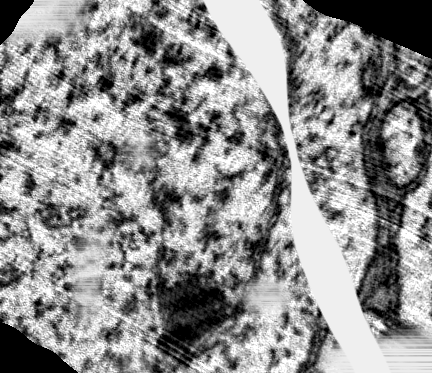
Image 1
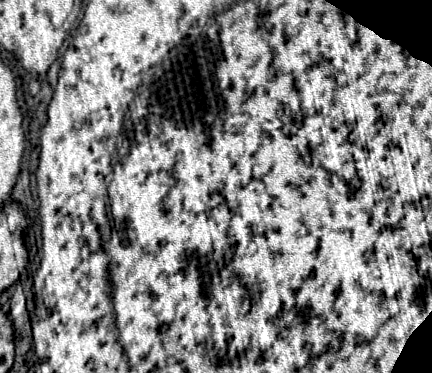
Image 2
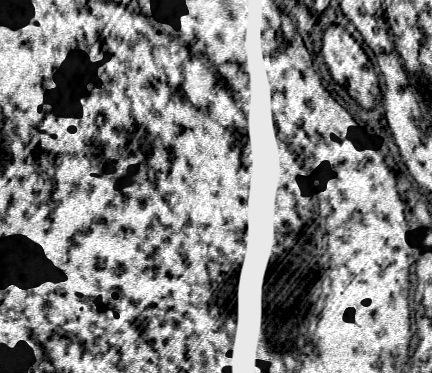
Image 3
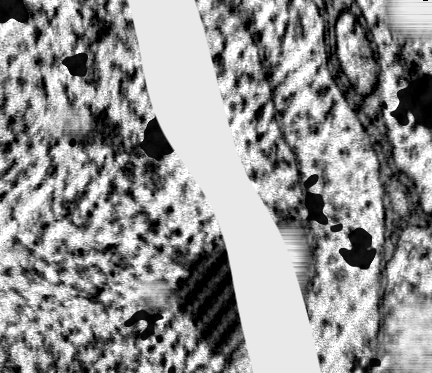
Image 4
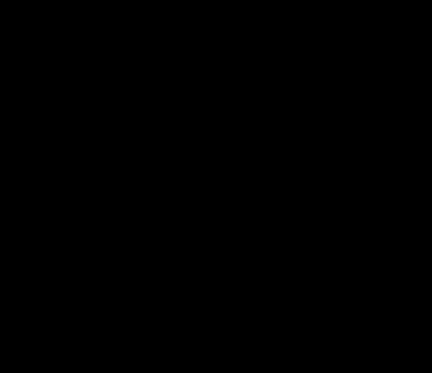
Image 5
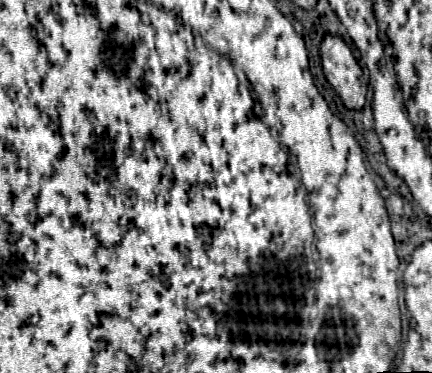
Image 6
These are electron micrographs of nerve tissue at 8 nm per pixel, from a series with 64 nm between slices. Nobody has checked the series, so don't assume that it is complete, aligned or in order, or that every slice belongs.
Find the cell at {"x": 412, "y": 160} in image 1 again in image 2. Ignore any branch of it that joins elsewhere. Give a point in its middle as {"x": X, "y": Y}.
{"x": 7, "y": 253}

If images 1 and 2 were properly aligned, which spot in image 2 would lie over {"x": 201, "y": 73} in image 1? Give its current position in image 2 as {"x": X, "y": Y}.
{"x": 175, "y": 329}

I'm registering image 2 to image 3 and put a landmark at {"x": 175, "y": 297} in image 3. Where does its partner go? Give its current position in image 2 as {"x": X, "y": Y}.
{"x": 260, "y": 129}

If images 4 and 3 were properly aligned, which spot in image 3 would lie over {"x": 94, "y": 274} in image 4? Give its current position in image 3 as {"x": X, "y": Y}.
{"x": 127, "y": 289}

